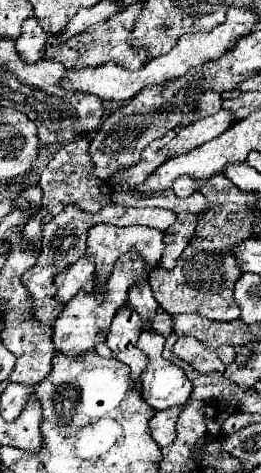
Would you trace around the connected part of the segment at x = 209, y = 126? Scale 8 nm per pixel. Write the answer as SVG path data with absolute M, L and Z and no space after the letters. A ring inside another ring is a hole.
M224 108L220 112L216 112L214 116L200 118L192 124L180 128L176 138L170 140L170 144L164 148L164 152L178 156L178 154L184 154L204 142L210 142L216 136L220 136L222 132L226 132L232 126L232 120L234 120L234 116Z

